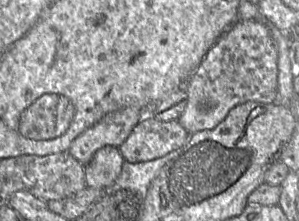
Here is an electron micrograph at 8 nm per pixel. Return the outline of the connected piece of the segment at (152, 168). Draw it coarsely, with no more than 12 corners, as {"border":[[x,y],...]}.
{"border":[[175,150],[150,161],[125,160],[107,192],[130,189],[143,199]]}

